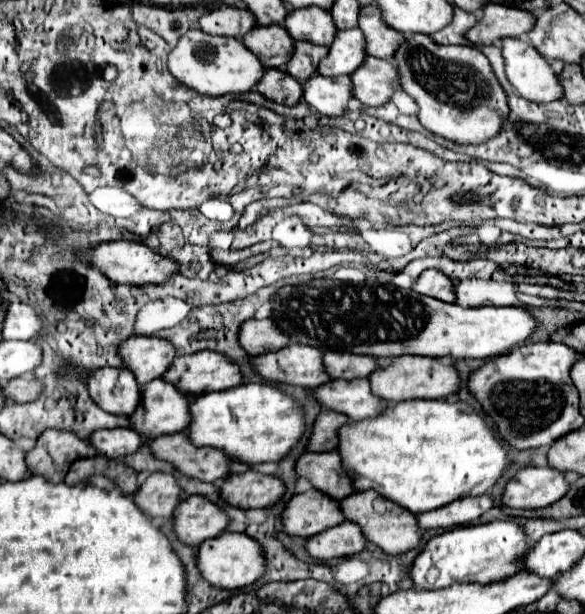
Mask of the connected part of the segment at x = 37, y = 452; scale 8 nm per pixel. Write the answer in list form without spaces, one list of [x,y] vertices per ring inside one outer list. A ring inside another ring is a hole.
[[[47,429],[37,445],[27,453],[27,465],[35,475],[47,477],[51,483],[65,479],[69,465],[79,457],[95,457],[95,447],[67,429]]]

